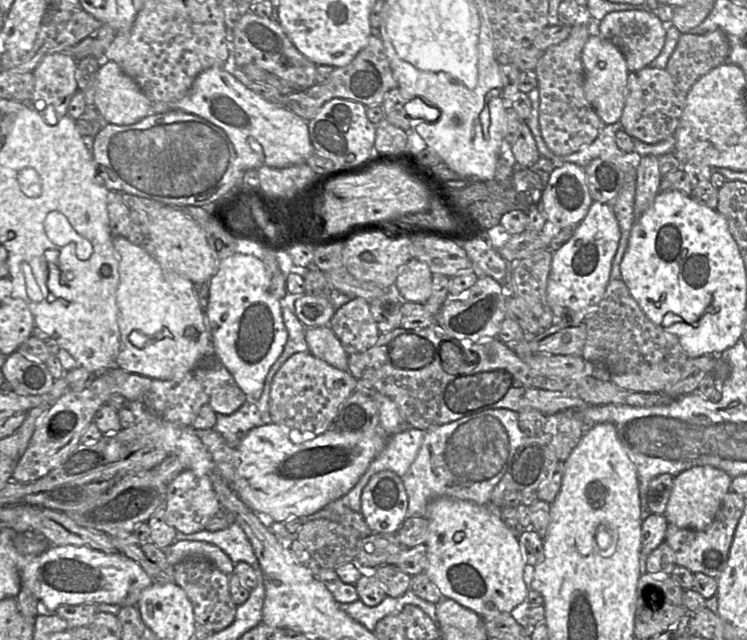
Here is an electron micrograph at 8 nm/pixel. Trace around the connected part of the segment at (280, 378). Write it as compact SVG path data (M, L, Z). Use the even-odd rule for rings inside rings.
M295 353L274 375L270 390L272 423L316 436L328 431L340 406L355 391L357 379L347 370L337 369L309 353Z

